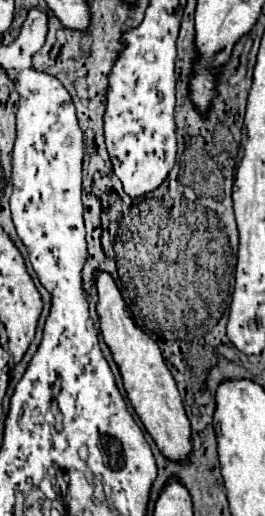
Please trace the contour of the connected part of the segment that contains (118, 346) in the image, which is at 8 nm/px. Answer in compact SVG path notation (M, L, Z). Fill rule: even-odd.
M103 270L95 272L95 290L97 290L97 314L99 314L99 324L101 324L101 336L105 344L109 346L115 364L119 366L125 392L137 416L141 418L143 426L147 428L147 432L151 434L157 448L167 460L171 462L185 460L185 456L193 452L193 442L189 440L191 428L185 416L185 408L181 404L177 384L169 368L165 366L159 346L149 336L145 336L145 332L133 322L133 316L127 304L123 302L121 292L109 272L103 272Z

